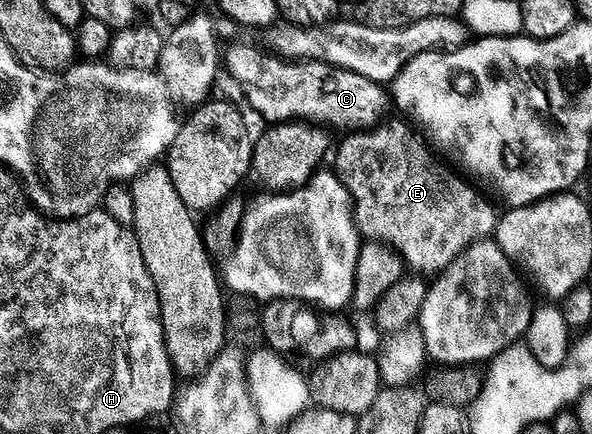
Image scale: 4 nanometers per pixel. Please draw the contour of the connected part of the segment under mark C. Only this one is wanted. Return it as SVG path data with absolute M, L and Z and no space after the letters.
M252 42L234 43L226 50L226 70L228 68L227 73L240 85L247 104L249 102L268 124L309 120L327 123L329 127L371 128L387 115L384 113L388 106L390 110L389 91L366 76L340 70L325 62L289 60L263 48Z

